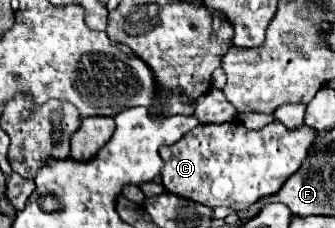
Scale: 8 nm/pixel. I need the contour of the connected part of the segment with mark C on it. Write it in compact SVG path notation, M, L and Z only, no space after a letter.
M240 121L222 125L198 125L184 139L160 149L164 167L160 171L162 185L168 193L206 207L230 207L246 211L260 197L280 191L284 181L302 165L316 131L306 125L296 129L284 127L280 121L250 131Z

